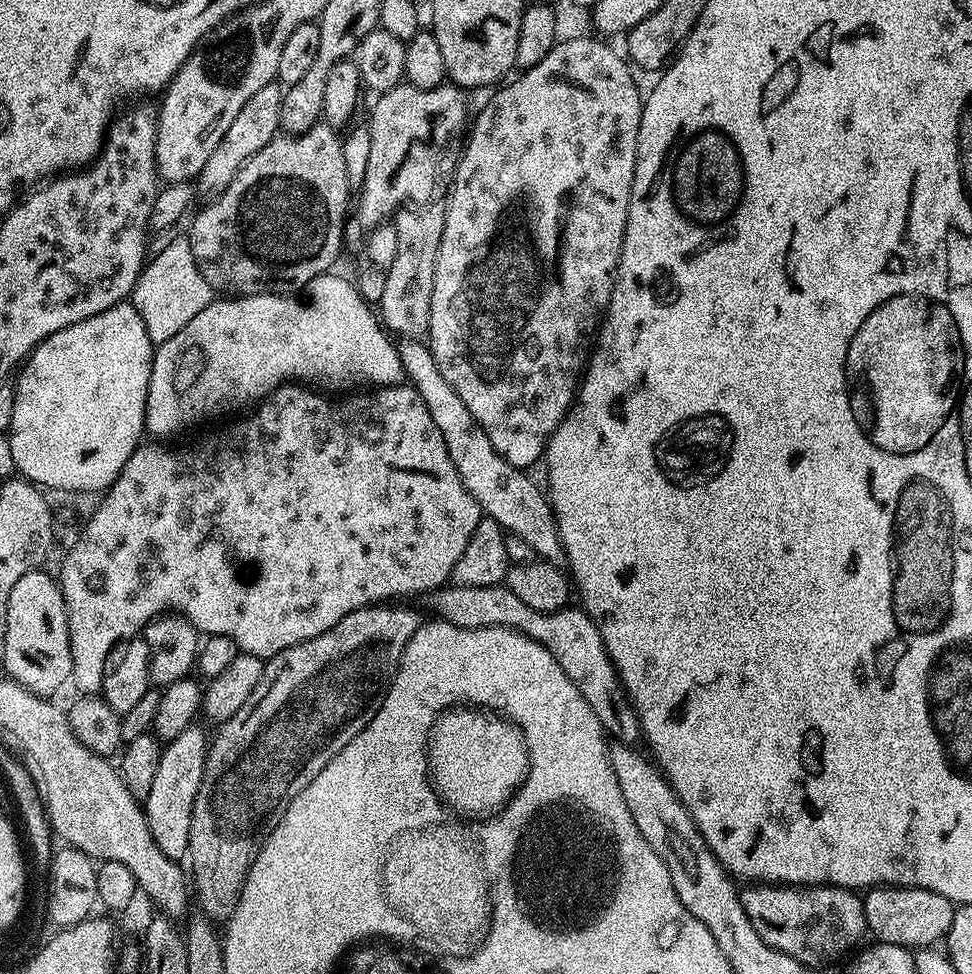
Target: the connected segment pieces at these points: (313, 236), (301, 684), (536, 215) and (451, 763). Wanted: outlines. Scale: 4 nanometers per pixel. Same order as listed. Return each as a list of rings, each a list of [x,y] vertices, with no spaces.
[[[318,122],[305,132],[278,134],[269,144],[262,146],[262,150],[258,150],[258,154],[254,154],[254,158],[250,158],[250,162],[246,162],[246,166],[242,166],[242,170],[238,170],[238,174],[234,174],[230,186],[226,186],[224,192],[221,192],[215,198],[209,199],[207,201],[209,204],[196,217],[194,217],[195,215],[191,217],[191,220],[193,219],[192,229],[187,229],[186,232],[190,242],[190,250],[194,250],[194,262],[198,262],[198,270],[202,270],[202,278],[206,278],[206,282],[213,290],[220,294],[231,293],[233,297],[259,296],[260,294],[296,294],[304,289],[311,280],[325,275],[331,269],[328,267],[339,258],[340,248],[345,247],[344,226],[346,217],[350,212],[346,159],[343,158],[341,137],[336,136],[339,136],[337,129],[327,122]]]
[[[396,606],[354,610],[330,630],[270,657],[262,670],[262,678],[258,678],[258,686],[254,686],[250,698],[242,702],[242,710],[219,725],[217,732],[220,733],[211,737],[202,786],[198,786],[198,798],[194,800],[190,818],[188,847],[194,900],[200,903],[199,911],[207,919],[226,922],[231,918],[252,861],[274,826],[278,826],[282,814],[286,814],[286,806],[318,778],[326,762],[350,743],[380,709],[396,676],[406,642],[410,642],[422,623],[422,617],[414,609],[392,607]]]
[[[576,36],[573,40],[561,39],[552,47],[550,54],[542,58],[542,62],[538,62],[532,68],[523,69],[517,80],[509,79],[491,93],[493,96],[485,102],[484,109],[477,116],[475,113],[471,121],[470,131],[467,133],[468,145],[456,164],[456,177],[452,180],[448,205],[443,205],[442,208],[442,242],[438,242],[438,258],[434,266],[434,290],[430,298],[426,343],[443,378],[458,392],[470,414],[478,418],[478,426],[486,430],[490,446],[494,446],[494,450],[498,450],[498,454],[502,454],[502,458],[506,458],[510,466],[525,470],[531,469],[531,464],[543,457],[548,440],[564,421],[564,415],[575,401],[602,317],[608,311],[612,286],[616,279],[616,265],[620,262],[622,238],[626,234],[626,214],[630,210],[638,130],[644,109],[642,92],[640,96],[629,61],[621,53],[620,57],[610,45],[603,44],[608,42],[592,36]]]
[[[456,706],[444,712],[444,720],[436,724],[432,772],[436,772],[440,792],[456,808],[464,808],[472,816],[488,816],[508,800],[508,792],[516,784],[528,779],[528,744],[518,725],[503,715],[476,706]]]

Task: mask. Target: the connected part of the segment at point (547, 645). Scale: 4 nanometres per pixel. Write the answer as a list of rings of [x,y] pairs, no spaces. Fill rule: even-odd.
[[[503,583],[492,586],[452,584],[427,593],[428,608],[439,619],[459,628],[509,628],[538,642],[566,670],[566,678],[578,686],[578,694],[590,702],[590,710],[598,718],[605,733],[613,741],[635,745],[641,739],[640,719],[628,698],[610,654],[602,642],[596,621],[580,606],[559,608],[553,612],[534,610],[520,601]]]

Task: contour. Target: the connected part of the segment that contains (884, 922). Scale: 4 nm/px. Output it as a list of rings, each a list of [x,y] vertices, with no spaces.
[[[877,886],[867,889],[862,896],[867,931],[876,935],[881,944],[897,944],[909,950],[923,950],[940,943],[947,937],[956,913],[951,900],[942,898],[925,888],[893,888]]]

